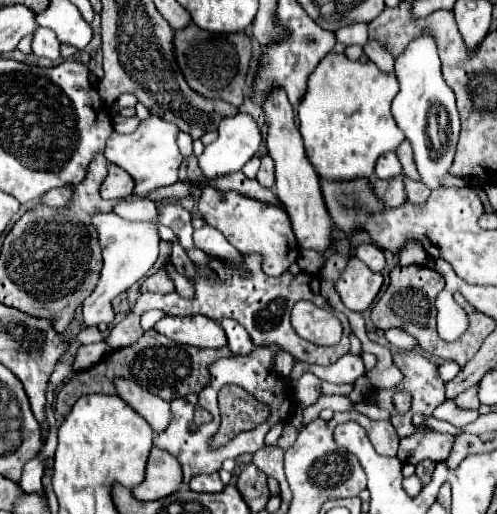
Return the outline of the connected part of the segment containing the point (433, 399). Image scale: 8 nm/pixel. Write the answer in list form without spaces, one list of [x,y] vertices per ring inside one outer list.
[[[417,351],[397,353],[397,355],[393,355],[393,361],[395,361],[395,365],[397,365],[397,367],[403,371],[403,375],[405,375],[403,383],[401,383],[399,387],[395,387],[395,389],[399,389],[399,391],[405,389],[405,391],[411,395],[411,409],[409,409],[407,413],[397,413],[397,411],[395,411],[395,407],[393,407],[393,395],[397,393],[395,389],[387,389],[387,391],[377,389],[377,403],[379,403],[379,407],[383,407],[383,409],[387,409],[387,411],[391,413],[391,423],[395,425],[397,433],[399,433],[401,437],[407,437],[407,435],[413,433],[413,429],[403,429],[405,419],[411,419],[413,413],[431,415],[433,409],[445,401],[445,385],[443,385],[443,381],[439,381],[439,377],[437,377],[437,365],[431,363],[427,357],[423,357],[423,355],[417,353]]]

